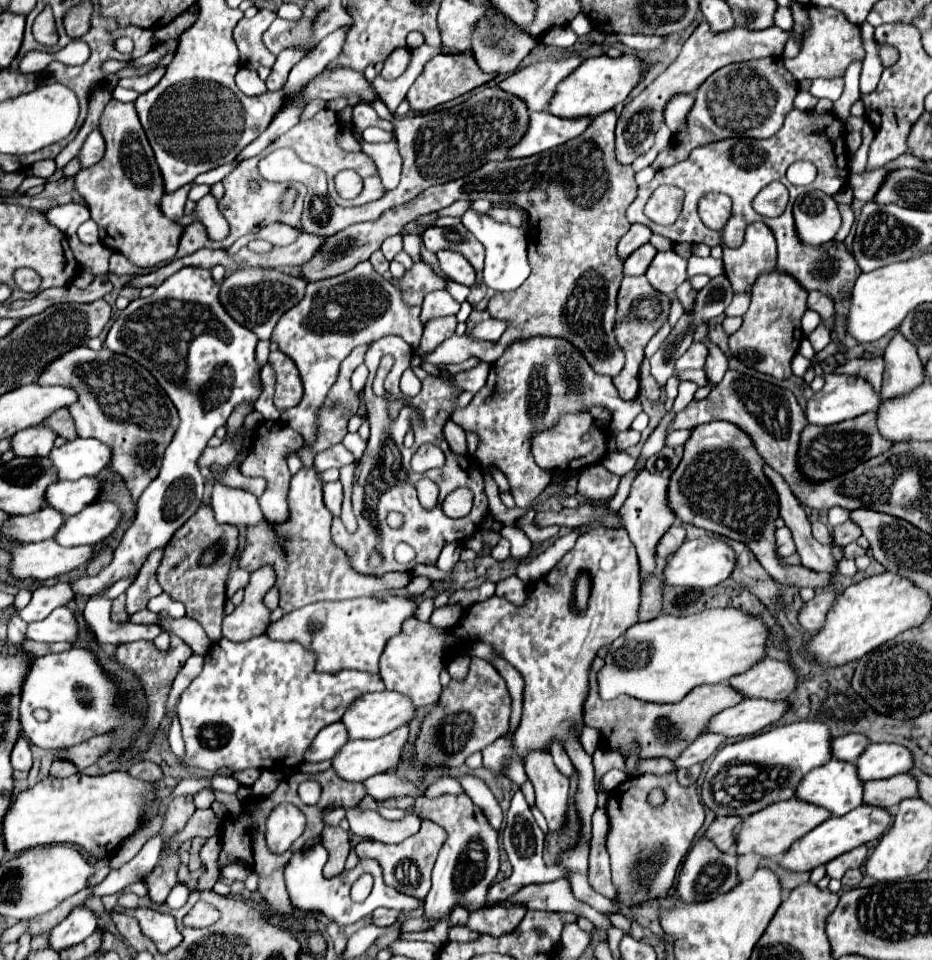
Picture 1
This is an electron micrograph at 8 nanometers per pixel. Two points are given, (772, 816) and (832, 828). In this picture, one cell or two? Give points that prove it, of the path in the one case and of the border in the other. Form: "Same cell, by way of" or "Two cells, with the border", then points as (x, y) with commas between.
Two cells, with the border (777, 860), (783, 856), (783, 853), (795, 841), (807, 835), (809, 831), (812, 831), (832, 816)

